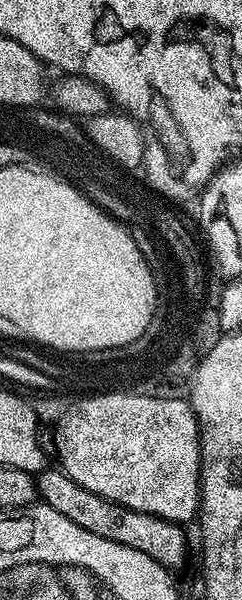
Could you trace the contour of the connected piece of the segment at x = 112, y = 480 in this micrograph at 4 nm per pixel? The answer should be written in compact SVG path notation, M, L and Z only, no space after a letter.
M122 392L90 395L84 406L74 410L64 424L61 424L62 452L56 455L61 470L65 471L68 477L72 477L72 481L76 481L76 485L84 485L84 489L88 489L108 501L124 505L128 511L148 513L152 517L160 517L164 521L172 521L179 525L186 525L189 519L191 522L198 514L198 504L202 497L202 446L198 432L198 414L194 412L194 408L185 398L170 398L160 395L129 395Z

